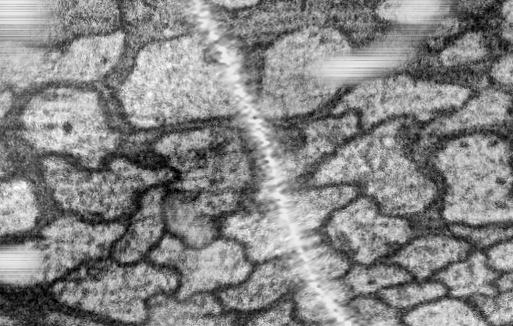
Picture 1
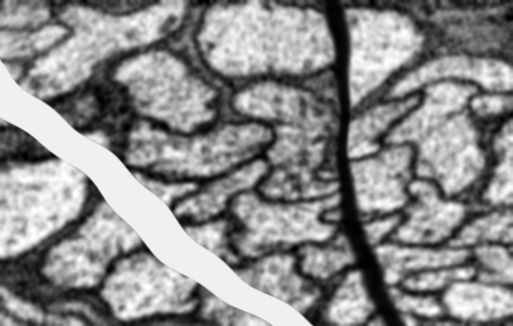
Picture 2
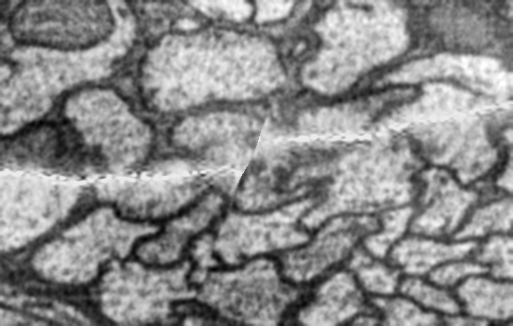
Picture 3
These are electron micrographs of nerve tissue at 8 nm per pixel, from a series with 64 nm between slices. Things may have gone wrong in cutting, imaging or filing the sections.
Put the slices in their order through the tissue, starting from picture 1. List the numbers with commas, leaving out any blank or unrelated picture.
1, 3, 2

